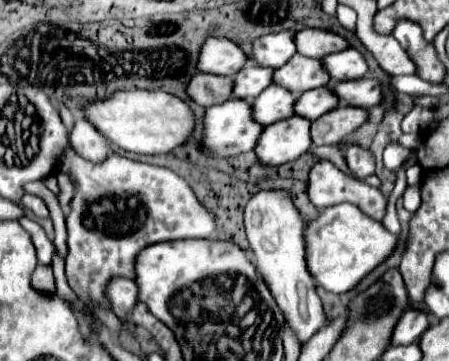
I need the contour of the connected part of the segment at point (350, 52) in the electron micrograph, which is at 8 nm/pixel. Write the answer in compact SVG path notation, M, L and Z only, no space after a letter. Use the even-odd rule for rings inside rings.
M345 48L341 52L323 56L321 66L331 76L331 80L353 80L365 76L367 72L367 62L363 54L353 48Z

